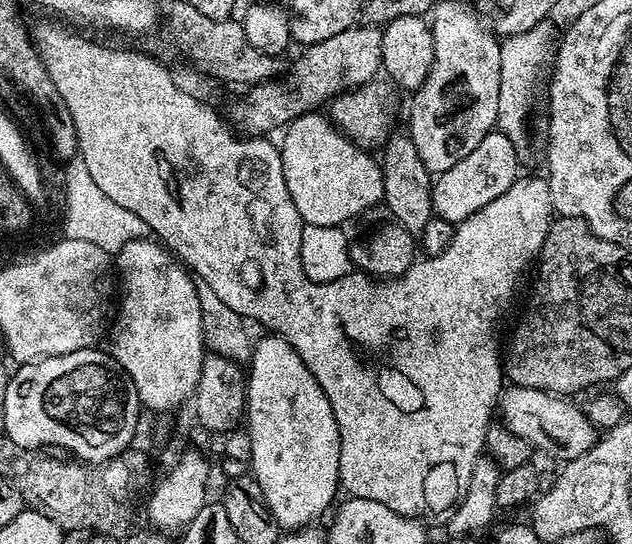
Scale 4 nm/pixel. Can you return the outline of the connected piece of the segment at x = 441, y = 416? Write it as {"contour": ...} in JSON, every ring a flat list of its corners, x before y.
{"contour":[[39,22,36,26,33,26,33,41,37,52,41,56,41,60,45,64,45,68,49,72,49,80,53,80,53,84,57,84,57,92,61,92,61,100,65,100,65,108,69,108,69,116,73,116,73,124,77,128,77,140,79,141,79,152,78,157,85,164,85,168,89,168,89,176,93,176,93,181,97,183,97,188,101,188,101,192,105,192,105,196,109,196,109,200,113,200,113,204,121,204,121,208,129,208,129,212,133,212,133,216,141,216,141,220,145,220,148,231,198,281,202,284,208,285,209,288,213,288,213,291,217,294,218,299,222,303,227,304,233,312,237,312,240,317,244,320,250,320,252,318,255,322,260,322,264,326,264,331,270,332,272,335,279,335,285,341,287,341,292,348,294,348,304,362,306,368,309,368,309,372,316,377,317,383,321,386,325,397,329,400,329,405,333,408,333,417,337,422,337,431,340,432,340,470,339,470,339,486,352,498,364,498,365,500,377,500,377,504,385,504,385,508,393,508,393,512,397,512,405,518,418,518,424,523,432,524,440,518,440,520,446,519,450,514,455,511,456,506,459,505,459,501,465,496,465,488,469,488,469,476,473,476,473,464,477,459,484,453,487,444,487,430,493,425,493,419,497,414,497,407,499,405,499,399,501,398,505,389,505,358,501,353,501,346,499,350,499,325,503,322,503,317,507,314,507,309,511,306,511,301,515,298,515,285,519,282,519,277,527,270,527,265,534,263,539,257,539,250,545,244,545,236,549,232,553,221,553,207,551,205,551,193,549,192,549,184,547,183,546,177,539,176,539,178,526,178,526,176,520,176,516,178,514,184,509,187,504,194,497,196,497,200,489,200,489,204,485,204,485,208,481,208,481,212,473,212,473,216,469,216,465,221,458,223,455,226,455,235,453,240,449,244,449,248,445,248,439,254,432,254,430,256,420,257,418,260,411,263,411,266,404,272,399,278,388,278,386,280,376,280,362,272,356,273,355,286,343,286,347,284,340,284,339,282,314,282,309,280,309,276,305,276,303,271,303,265,301,264,301,256,299,255,299,249,301,248,301,232,303,231,304,223,301,216,297,212,297,207,293,204,293,199,289,194,289,190,285,184,285,175,282,171,282,156,280,154,280,147,274,142,268,140,263,136,242,136,238,138,229,127,223,123,223,118,214,110,211,106,202,106,193,95,187,90,182,90,181,87,175,83,175,78,158,62,155,58,150,58,147,54,137,54,133,50,118,50,115,46,102,46,99,42,94,42,91,38,82,38,79,34,70,34,63,26,58,26,55,22]]}

